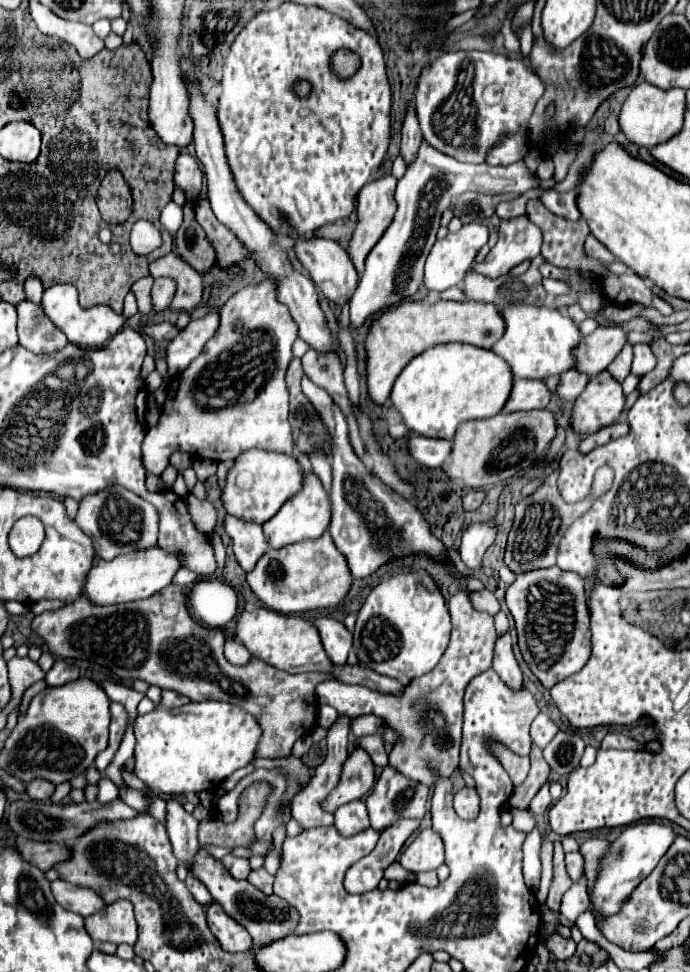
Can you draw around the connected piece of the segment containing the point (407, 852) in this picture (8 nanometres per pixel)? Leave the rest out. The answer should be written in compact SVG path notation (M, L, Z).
M421 830L413 842L401 852L399 858L401 866L411 872L423 872L423 870L435 870L443 864L443 842L441 836L433 830Z

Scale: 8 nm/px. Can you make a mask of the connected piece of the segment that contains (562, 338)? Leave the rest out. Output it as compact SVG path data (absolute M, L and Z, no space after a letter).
M507 306L501 308L501 314L507 330L491 350L509 362L515 378L545 380L573 368L573 362L577 362L577 358L573 358L573 350L581 340L581 330L569 316L547 306Z

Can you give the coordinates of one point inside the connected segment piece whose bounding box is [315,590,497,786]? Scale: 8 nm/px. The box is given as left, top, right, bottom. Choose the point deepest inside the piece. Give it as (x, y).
(429, 716)

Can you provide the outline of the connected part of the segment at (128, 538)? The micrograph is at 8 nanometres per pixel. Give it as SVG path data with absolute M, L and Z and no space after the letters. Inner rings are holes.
M111 486L101 494L83 498L75 522L89 538L93 538L95 554L103 560L111 560L133 550L147 550L157 544L157 510L121 486Z

